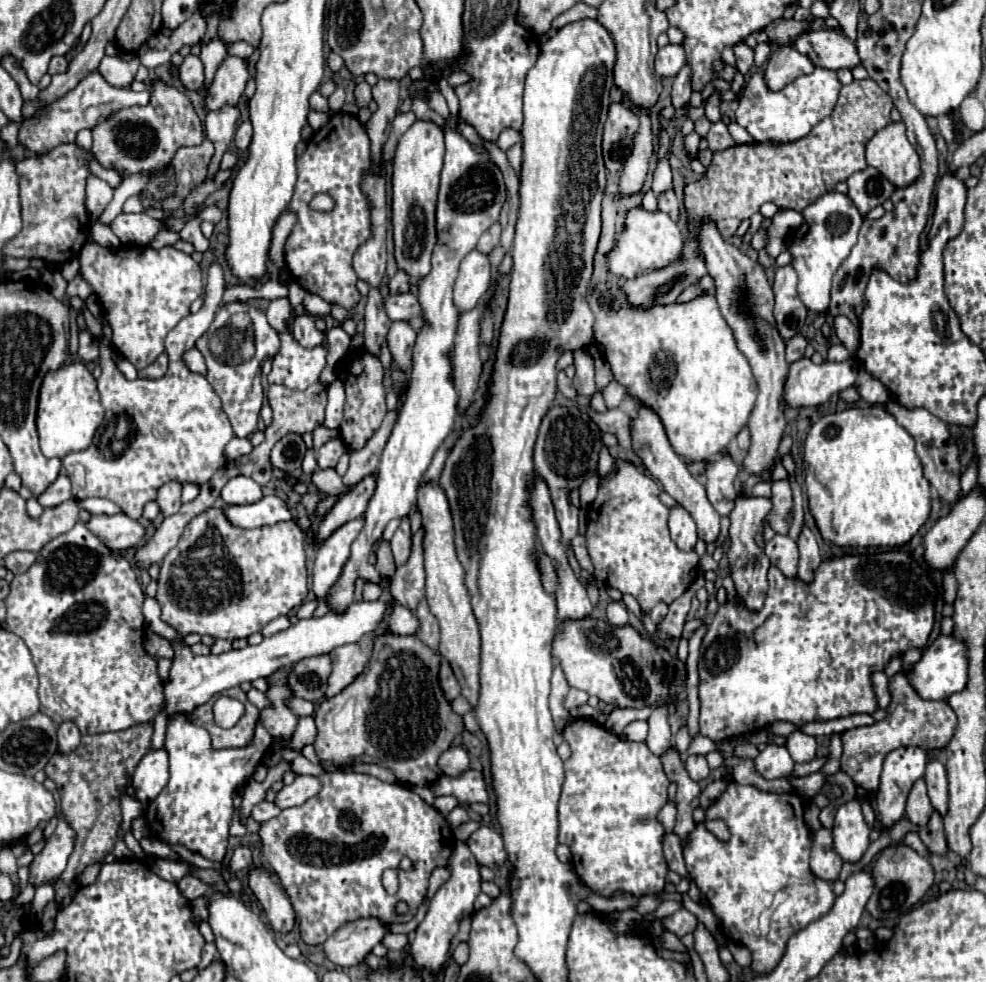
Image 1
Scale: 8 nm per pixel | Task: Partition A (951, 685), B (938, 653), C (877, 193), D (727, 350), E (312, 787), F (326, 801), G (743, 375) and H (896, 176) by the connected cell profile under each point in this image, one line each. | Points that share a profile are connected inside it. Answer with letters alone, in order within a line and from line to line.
A B
C
D G
E
F
H

